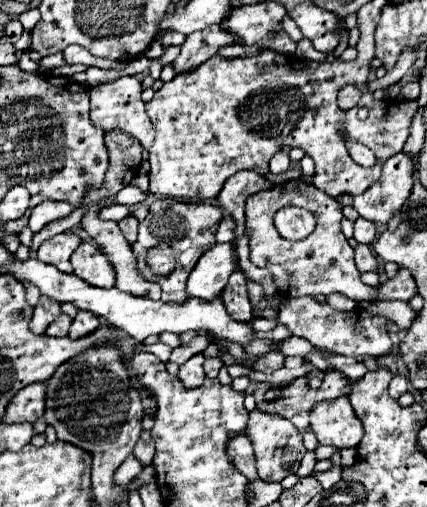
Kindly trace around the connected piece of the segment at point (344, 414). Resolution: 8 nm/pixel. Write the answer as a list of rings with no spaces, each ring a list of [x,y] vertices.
[[[348,396],[314,404],[310,412],[310,426],[320,444],[338,448],[358,446],[364,434],[360,420],[356,420],[356,414],[352,412]]]

